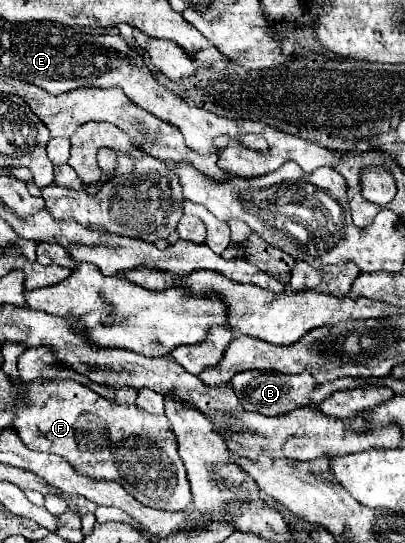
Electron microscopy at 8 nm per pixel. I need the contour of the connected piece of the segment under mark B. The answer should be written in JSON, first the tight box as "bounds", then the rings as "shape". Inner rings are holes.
{"bounds":[231,370,373,416],"shape":[[[247,370],[247,372],[239,372],[237,376],[233,376],[231,384],[237,392],[237,396],[241,396],[241,404],[245,410],[253,410],[265,416],[281,416],[291,412],[293,408],[299,406],[309,406],[313,402],[323,402],[325,398],[333,396],[337,390],[353,390],[353,388],[361,388],[365,384],[371,384],[373,378],[353,378],[353,376],[343,376],[339,380],[333,382],[325,382],[325,384],[317,384],[313,380],[313,376],[309,376],[309,372],[301,372],[301,374],[281,374],[281,372],[259,372],[259,370]]]}

